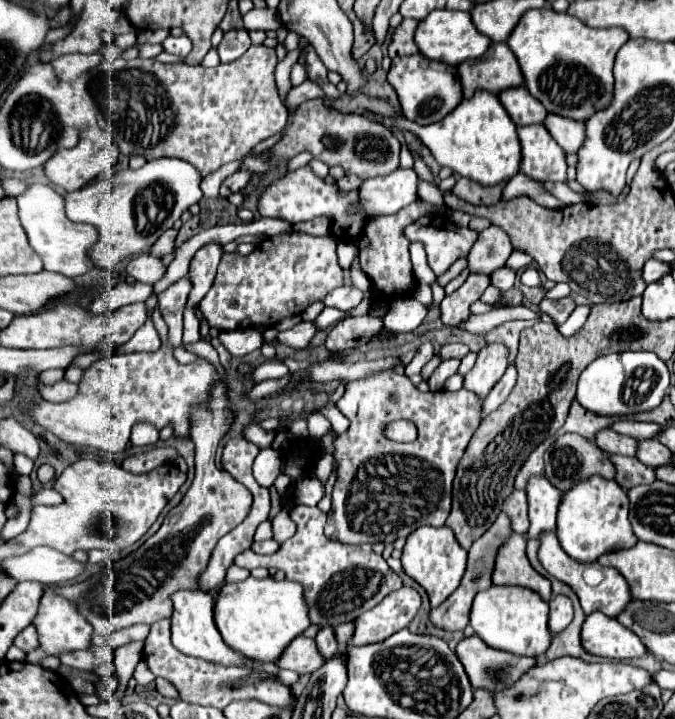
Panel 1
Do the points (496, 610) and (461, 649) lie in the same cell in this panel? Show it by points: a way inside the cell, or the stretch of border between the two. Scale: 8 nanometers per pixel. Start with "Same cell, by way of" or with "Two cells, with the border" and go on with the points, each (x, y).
Two cells, with the border (475, 633), (486, 644), (489, 644), (492, 648), (497, 648), (498, 650), (505, 650), (506, 652), (511, 652), (516, 656), (527, 656), (538, 660)

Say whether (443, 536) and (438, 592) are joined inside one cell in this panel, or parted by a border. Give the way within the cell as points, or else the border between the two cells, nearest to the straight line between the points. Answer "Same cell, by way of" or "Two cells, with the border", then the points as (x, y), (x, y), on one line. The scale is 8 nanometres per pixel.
Same cell, by way of (437, 557), (444, 575)

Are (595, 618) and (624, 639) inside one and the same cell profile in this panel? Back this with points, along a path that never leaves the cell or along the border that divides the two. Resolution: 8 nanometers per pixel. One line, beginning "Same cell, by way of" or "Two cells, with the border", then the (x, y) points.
Same cell, by way of (611, 629)

